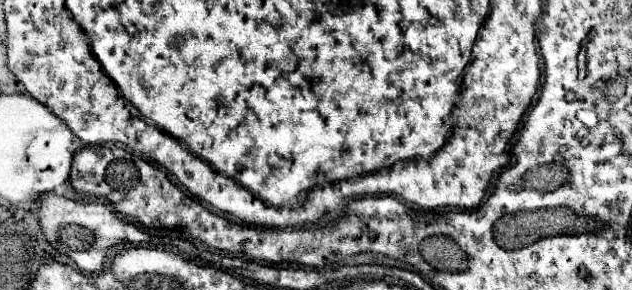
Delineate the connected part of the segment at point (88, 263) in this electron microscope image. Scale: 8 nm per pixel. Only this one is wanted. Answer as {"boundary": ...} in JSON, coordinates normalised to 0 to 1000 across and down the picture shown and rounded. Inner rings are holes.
{"boundary":[[[76,666],[66,672],[66,714],[60,741],[76,838],[95,872],[104,872],[136,941],[158,941],[165,928],[174,866],[190,859],[193,831],[203,845],[225,845],[237,831],[234,803],[222,797],[209,769],[190,762],[190,748],[180,741],[180,721],[161,686],[123,693],[123,686],[104,686]]]}

